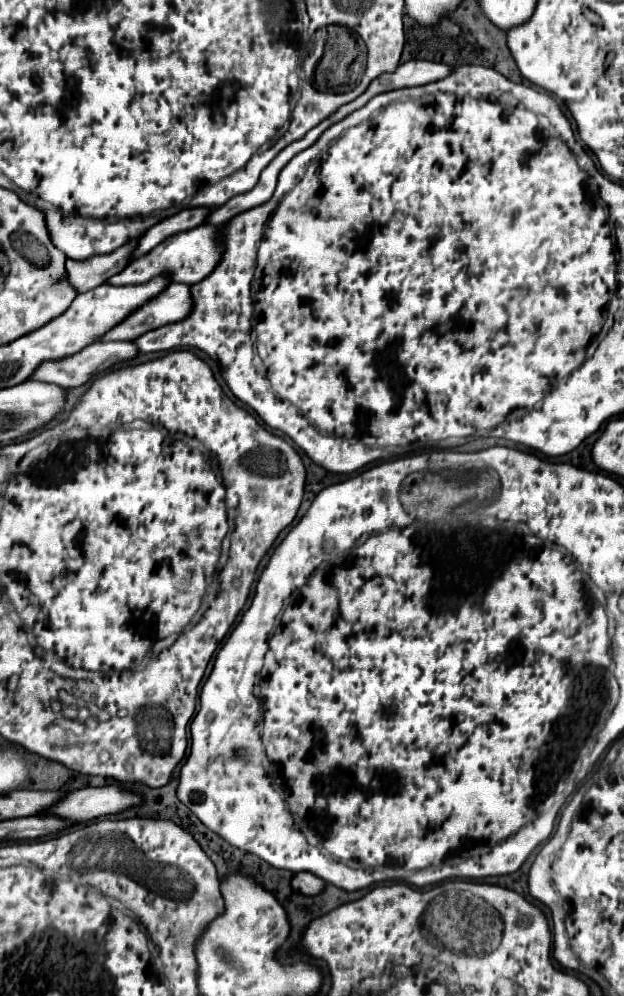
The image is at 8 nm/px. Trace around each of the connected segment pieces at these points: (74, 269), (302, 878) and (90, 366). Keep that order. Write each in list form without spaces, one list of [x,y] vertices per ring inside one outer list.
[[[133,240],[125,248],[119,248],[117,252],[111,252],[109,256],[93,256],[93,260],[75,262],[67,258],[65,274],[67,274],[69,286],[73,286],[77,294],[83,294],[103,284],[109,276],[121,272],[129,264],[129,252],[133,252],[133,244],[137,244],[137,240]]]
[[[299,872],[291,880],[291,888],[305,894],[305,896],[319,894],[323,890],[323,886],[325,886],[325,882],[321,878],[317,878],[315,874],[311,874],[311,872]]]
[[[97,342],[61,360],[43,362],[31,374],[29,380],[41,380],[63,388],[83,386],[95,374],[109,370],[117,362],[131,360],[135,356],[137,356],[137,348],[133,342]]]

